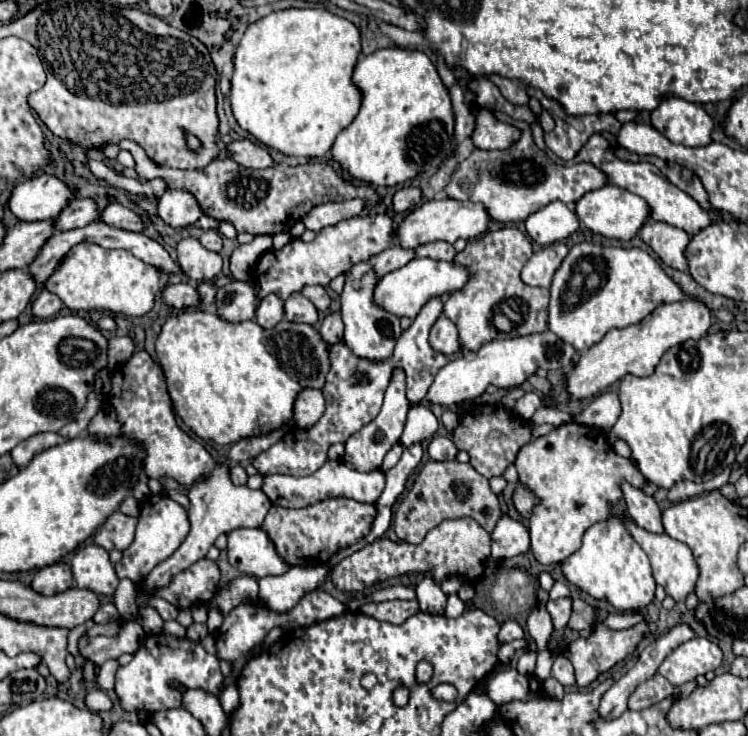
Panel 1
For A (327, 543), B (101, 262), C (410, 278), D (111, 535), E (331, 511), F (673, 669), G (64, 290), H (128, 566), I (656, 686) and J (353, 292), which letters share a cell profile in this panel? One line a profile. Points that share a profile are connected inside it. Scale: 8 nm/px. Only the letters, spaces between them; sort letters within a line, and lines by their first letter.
A E
B G
C
D
F
H
I
J

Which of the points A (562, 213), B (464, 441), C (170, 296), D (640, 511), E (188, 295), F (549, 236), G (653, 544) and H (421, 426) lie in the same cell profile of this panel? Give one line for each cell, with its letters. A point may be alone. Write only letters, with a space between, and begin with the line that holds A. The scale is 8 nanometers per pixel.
A F
B
C E
D
G
H

